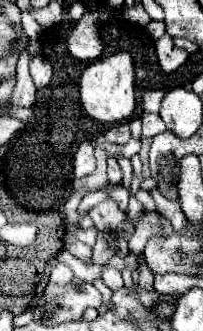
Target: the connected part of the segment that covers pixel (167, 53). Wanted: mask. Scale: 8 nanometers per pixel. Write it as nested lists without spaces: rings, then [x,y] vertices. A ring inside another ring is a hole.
[[[165,34],[155,42],[155,52],[163,72],[175,72],[175,68],[179,68],[187,60],[187,52],[179,52],[179,48],[173,46],[169,34]]]

